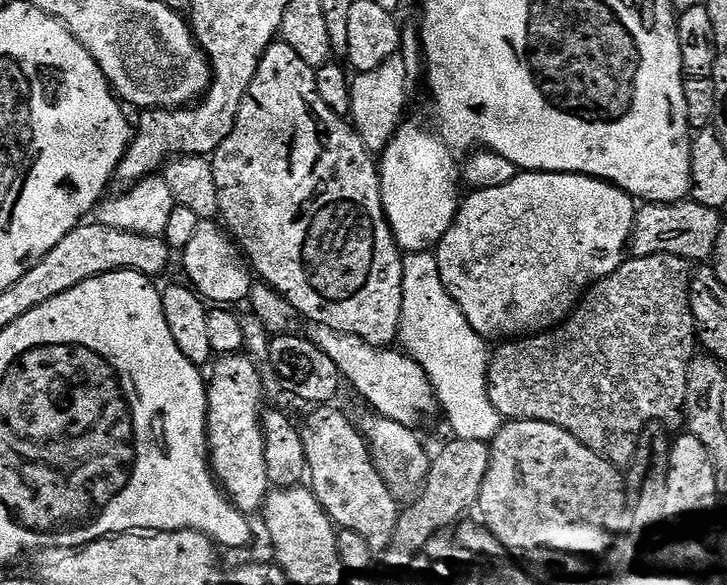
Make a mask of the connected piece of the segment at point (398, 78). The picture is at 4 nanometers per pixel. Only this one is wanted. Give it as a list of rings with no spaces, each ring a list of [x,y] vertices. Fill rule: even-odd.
[[[400,54],[391,56],[382,66],[372,71],[357,73],[353,77],[350,122],[362,138],[364,145],[374,154],[383,153],[403,123],[408,83],[410,83],[410,77],[403,55]]]

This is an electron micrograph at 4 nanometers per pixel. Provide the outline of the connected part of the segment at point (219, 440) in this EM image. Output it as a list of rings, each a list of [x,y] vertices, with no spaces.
[[[237,354],[235,356],[221,356],[215,361],[216,369],[212,372],[212,380],[207,385],[208,390],[208,454],[210,457],[210,467],[220,485],[224,489],[224,495],[231,500],[235,508],[245,514],[259,513],[264,506],[264,499],[268,497],[270,485],[268,482],[268,467],[266,466],[266,442],[264,441],[264,429],[262,427],[262,407],[260,408],[260,372],[257,361],[247,354]]]

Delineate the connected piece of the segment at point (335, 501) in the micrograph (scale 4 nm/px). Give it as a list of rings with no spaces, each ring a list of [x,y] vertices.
[[[313,407],[308,421],[300,428],[302,446],[306,446],[307,479],[312,493],[326,510],[333,525],[340,530],[354,530],[362,534],[373,554],[382,554],[394,536],[402,504],[376,468],[364,433],[354,420],[352,424],[351,418],[336,407]]]

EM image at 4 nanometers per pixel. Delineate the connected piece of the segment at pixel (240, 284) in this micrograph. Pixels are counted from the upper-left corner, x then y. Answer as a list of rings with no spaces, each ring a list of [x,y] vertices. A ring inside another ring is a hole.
[[[201,220],[193,240],[190,241],[190,246],[182,249],[182,256],[184,256],[184,272],[188,275],[186,277],[187,283],[195,288],[205,301],[216,306],[236,306],[239,300],[244,302],[249,299],[254,283],[254,273],[244,253],[240,251],[239,244],[219,223],[211,220]]]

